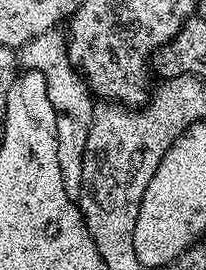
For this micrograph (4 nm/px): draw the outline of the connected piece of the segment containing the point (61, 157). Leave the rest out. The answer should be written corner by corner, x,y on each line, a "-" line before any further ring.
55,27
44,31
21,46
20,65
23,70
44,75
44,83
48,87
48,99
56,111
54,138
58,141
56,159
60,163
60,179
64,179
64,191
68,191
70,197
78,199
82,196
82,184
84,183
84,147
88,147
88,127
92,127
92,115
94,114
96,101
91,94
89,85
71,65
68,56
68,37
63,30
62,33
60,30
61,28

